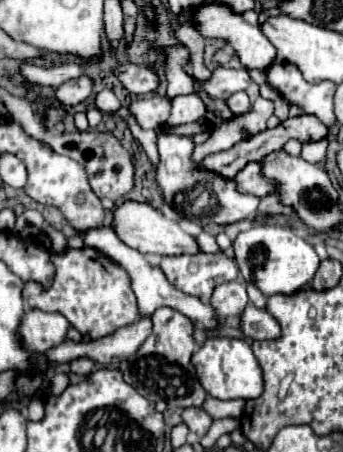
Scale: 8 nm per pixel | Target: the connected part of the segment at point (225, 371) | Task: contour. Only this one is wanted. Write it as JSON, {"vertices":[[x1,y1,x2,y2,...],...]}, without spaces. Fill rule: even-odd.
{"vertices":[[210,337,194,355,192,365,196,367,196,375,200,385,208,395,216,399,254,399,262,395,264,381,262,369,244,339,228,339,228,337]]}

